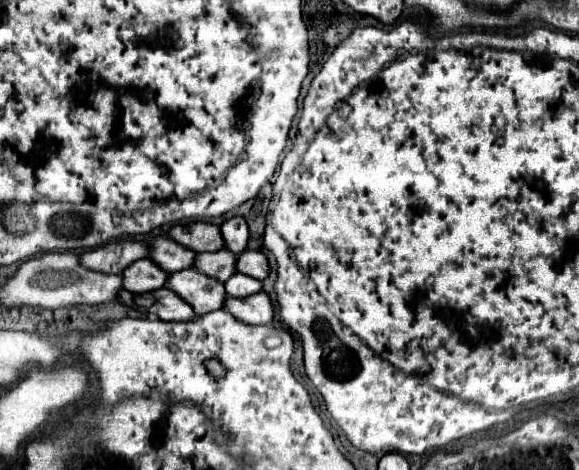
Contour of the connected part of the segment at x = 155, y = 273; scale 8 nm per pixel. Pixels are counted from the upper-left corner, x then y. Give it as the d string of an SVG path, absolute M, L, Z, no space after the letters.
M150 259L134 261L122 273L122 287L134 295L144 293L144 291L156 291L156 289L164 287L166 281L168 281L168 273L162 271Z

